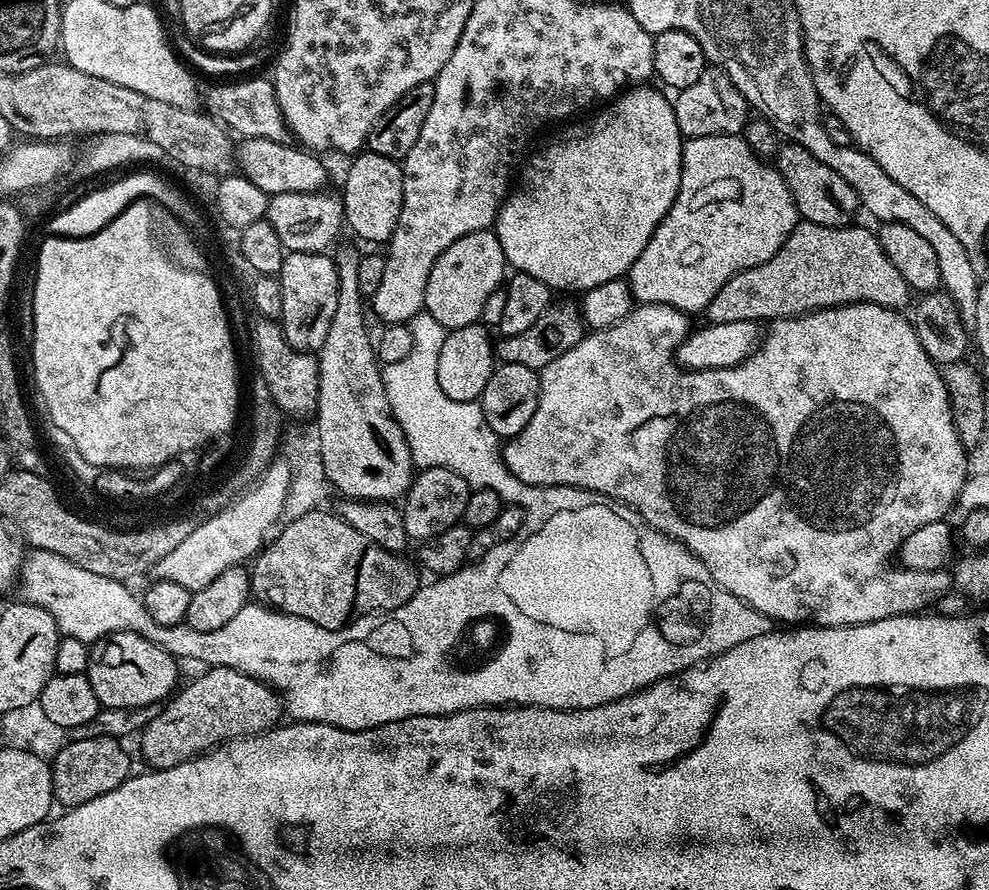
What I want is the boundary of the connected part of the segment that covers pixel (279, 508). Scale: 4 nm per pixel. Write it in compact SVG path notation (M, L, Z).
M275 459L247 492L241 493L220 513L201 519L201 524L197 523L178 547L158 558L151 575L157 580L178 582L178 586L186 586L186 590L193 593L210 586L210 582L214 582L222 570L238 568L251 561L265 547L270 533L285 515L284 504L287 502L288 490L292 487L293 476L293 465L285 460Z

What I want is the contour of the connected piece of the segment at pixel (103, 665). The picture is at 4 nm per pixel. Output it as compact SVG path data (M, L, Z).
M133 632L103 636L90 647L87 678L103 708L134 708L165 701L176 689L178 660L154 642Z

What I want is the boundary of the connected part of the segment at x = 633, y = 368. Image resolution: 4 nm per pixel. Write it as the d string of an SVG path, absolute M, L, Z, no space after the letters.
M640 304L633 307L632 313L626 318L622 318L622 322L618 322L609 328L598 328L589 331L578 343L570 346L570 350L566 350L566 354L560 355L559 358L554 358L554 362L550 362L545 368L539 369L540 393L538 394L538 410L534 410L534 418L530 418L530 422L526 422L524 429L518 435L511 437L503 445L502 455L504 461L510 470L510 474L514 474L514 478L518 478L527 484L537 484L543 488L549 488L550 486L585 488L591 492L608 496L612 500L618 500L621 504L627 504L655 532L661 532L662 535L668 536L671 540L677 540L685 548L689 548L704 563L706 570L710 570L714 582L718 582L720 588L725 588L727 592L734 594L754 610L766 614L773 622L780 623L781 620L784 623L781 625L800 626L805 622L811 622L817 628L846 628L853 624L873 624L876 620L890 618L891 616L919 613L921 610L927 609L924 608L927 604L933 603L932 605L935 605L943 600L945 596L949 595L950 589L954 584L953 577L944 570L939 572L919 572L918 570L910 570L909 568L901 568L899 566L891 568L888 563L891 560L893 563L894 557L899 553L902 542L906 542L906 538L910 538L910 534L914 534L914 530L918 530L918 526L926 526L926 522L942 520L949 515L947 513L948 507L951 504L955 505L959 501L960 491L969 478L970 469L968 469L969 453L966 451L962 441L960 441L960 435L954 426L954 418L950 410L950 398L946 394L946 386L944 385L941 369L928 357L926 350L922 350L922 342L918 338L913 321L909 317L907 320L903 316L904 314L903 311L895 308L887 308L877 304L843 304L837 308L820 308L816 312L808 312L804 316L791 316L785 320L775 321L769 327L772 329L769 332L767 329L763 333L760 347L752 355L746 357L738 366L690 372L682 370L675 361L676 347L687 339L690 333L690 326L688 326L688 320L690 320L689 313L679 312L676 308L662 306L661 304Z

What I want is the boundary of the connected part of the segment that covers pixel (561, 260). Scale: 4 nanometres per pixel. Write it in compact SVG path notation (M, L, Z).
M652 86L629 87L611 102L605 103L599 109L601 112L593 120L588 120L585 124L569 123L567 125L569 128L561 136L554 137L541 152L534 153L535 151L533 151L527 157L527 160L529 159L528 165L526 165L526 160L523 165L523 168L525 167L524 173L522 173L522 168L518 176L518 183L509 191L507 198L504 199L504 204L496 216L494 225L496 237L502 246L504 259L511 267L513 264L513 269L516 272L525 272L530 274L530 278L538 278L538 282L546 282L546 286L557 293L577 292L577 294L588 292L594 286L602 286L602 282L627 277L629 270L632 269L634 262L638 258L638 254L642 254L642 250L646 250L646 242L650 242L650 234L654 234L658 222L662 222L662 218L666 218L666 214L678 194L682 150L684 149L684 140L678 130L678 118L676 117L673 101L669 97L667 100L663 96L665 93L659 87L656 87L657 89L648 87Z

